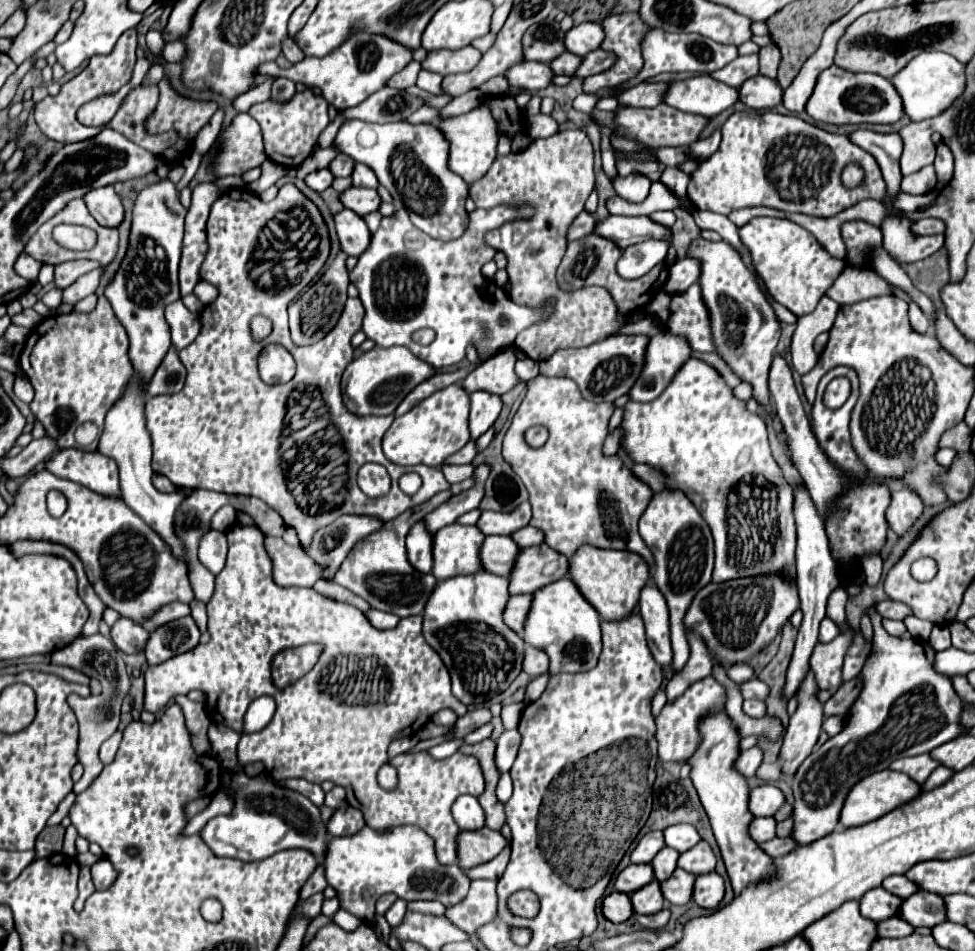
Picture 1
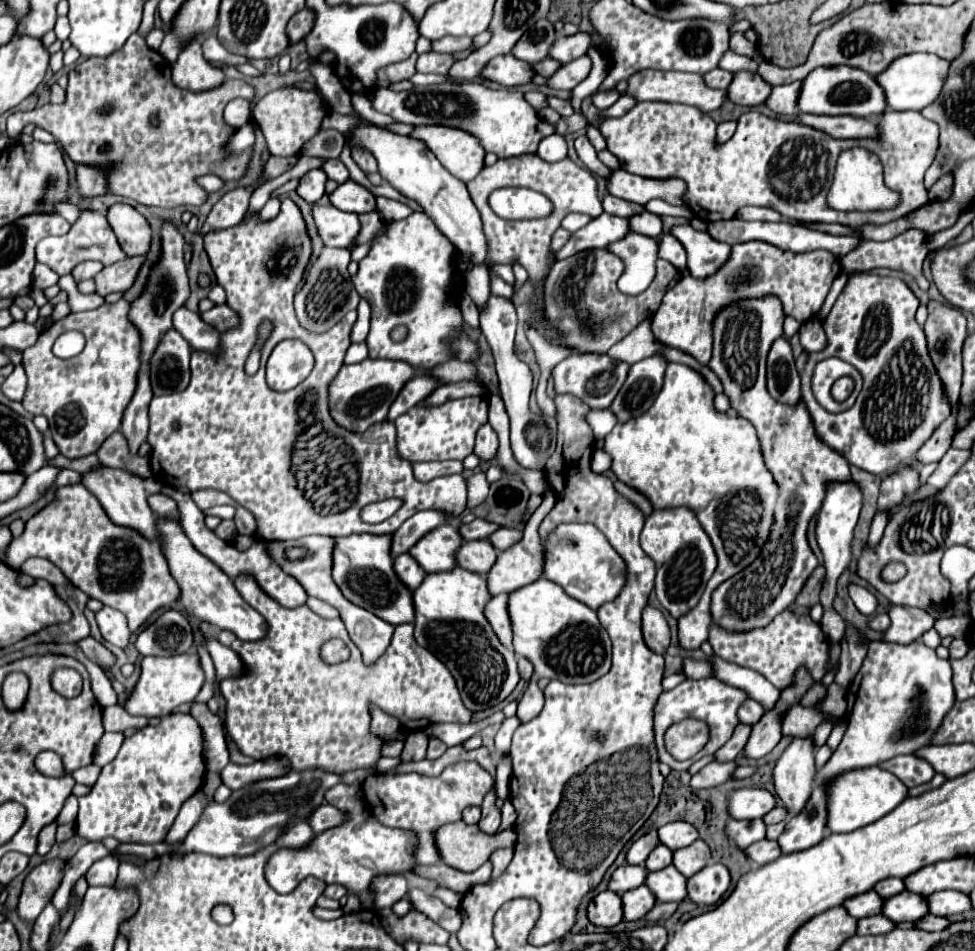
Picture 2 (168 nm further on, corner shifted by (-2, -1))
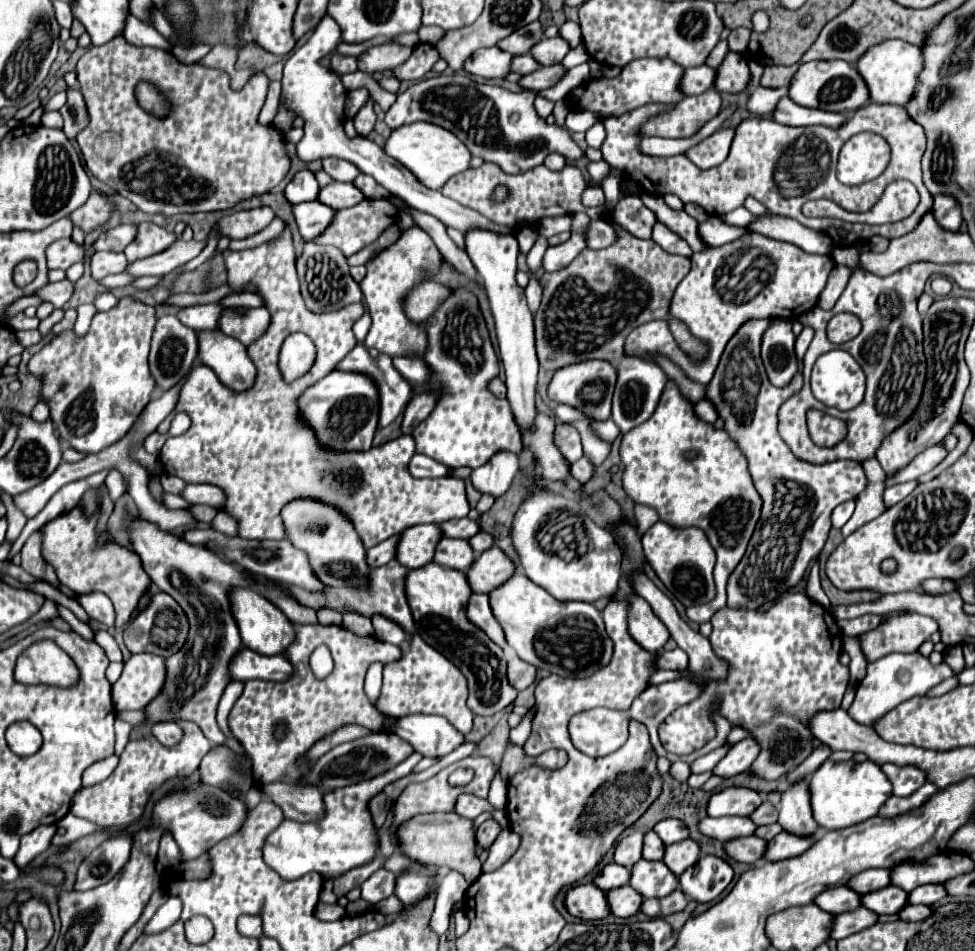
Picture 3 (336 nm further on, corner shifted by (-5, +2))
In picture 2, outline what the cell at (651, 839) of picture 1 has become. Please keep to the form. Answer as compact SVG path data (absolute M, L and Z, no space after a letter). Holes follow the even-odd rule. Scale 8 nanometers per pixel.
M650 830L648 834L640 836L640 838L630 846L630 850L626 852L626 862L628 862L628 864L644 864L646 856L648 856L658 844L660 844L660 840L658 840L656 830Z

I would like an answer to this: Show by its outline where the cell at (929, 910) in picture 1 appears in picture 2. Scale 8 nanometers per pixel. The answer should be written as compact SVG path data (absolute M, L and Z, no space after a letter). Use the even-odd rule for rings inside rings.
M904 890L898 896L890 896L890 900L886 900L882 914L894 922L916 922L928 914L926 898Z

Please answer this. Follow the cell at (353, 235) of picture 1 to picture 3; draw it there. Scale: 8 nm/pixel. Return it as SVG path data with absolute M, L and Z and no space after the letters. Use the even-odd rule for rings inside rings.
M309 201L309 203L297 203L293 207L295 221L299 225L299 231L305 241L317 239L335 219L335 211L323 205L321 201Z

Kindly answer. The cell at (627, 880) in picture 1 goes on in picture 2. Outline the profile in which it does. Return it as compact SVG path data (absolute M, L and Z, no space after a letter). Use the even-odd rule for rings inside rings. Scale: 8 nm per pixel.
M620 866L612 872L612 878L608 882L608 890L616 892L616 894L624 894L632 888L638 888L642 886L646 880L646 868L642 866Z

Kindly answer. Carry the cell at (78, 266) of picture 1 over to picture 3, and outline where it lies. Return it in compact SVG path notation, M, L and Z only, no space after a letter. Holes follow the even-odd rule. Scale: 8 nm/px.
M95 253L91 257L91 263L89 263L89 269L91 269L91 277L93 279L101 279L105 275L111 275L111 273L121 273L127 265L127 259L123 253Z

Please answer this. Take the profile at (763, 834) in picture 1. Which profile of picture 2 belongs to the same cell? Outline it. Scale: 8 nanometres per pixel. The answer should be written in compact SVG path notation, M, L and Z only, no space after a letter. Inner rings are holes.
M762 818L758 820L728 820L726 836L740 848L748 848L750 844L766 838L766 824Z

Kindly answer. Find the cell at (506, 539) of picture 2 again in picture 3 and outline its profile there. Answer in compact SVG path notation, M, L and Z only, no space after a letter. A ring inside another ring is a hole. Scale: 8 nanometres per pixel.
M479 531L475 537L469 539L469 543L471 543L473 549L475 549L475 553L487 551L489 547L493 547L493 541L495 541L495 537L493 537L491 533L487 533L487 531Z

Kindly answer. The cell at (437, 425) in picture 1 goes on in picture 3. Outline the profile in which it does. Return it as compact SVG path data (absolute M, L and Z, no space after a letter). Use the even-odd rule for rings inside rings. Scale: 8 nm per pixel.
M453 291L453 297L425 321L429 325L429 351L425 363L439 363L437 383L441 383L441 401L433 413L413 429L417 453L443 465L481 467L497 451L521 453L519 427L513 421L509 401L497 399L487 391L487 383L499 373L499 361L493 351L477 297L469 291Z

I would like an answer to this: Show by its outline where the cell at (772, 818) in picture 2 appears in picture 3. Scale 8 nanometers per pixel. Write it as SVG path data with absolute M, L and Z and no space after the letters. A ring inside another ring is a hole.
M765 801L757 811L753 811L751 815L749 815L753 821L757 821L757 825L769 825L769 823L775 823L777 821L777 809L769 803L769 801Z

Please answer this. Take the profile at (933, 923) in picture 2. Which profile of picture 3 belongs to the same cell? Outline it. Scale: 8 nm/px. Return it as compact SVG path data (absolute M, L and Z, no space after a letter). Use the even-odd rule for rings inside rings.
M907 905L899 917L905 921L923 921L923 919L931 917L931 913L933 913L933 909L927 905Z

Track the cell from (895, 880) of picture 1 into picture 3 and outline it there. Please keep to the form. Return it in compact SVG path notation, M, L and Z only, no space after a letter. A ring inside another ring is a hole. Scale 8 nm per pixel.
M869 869L865 873L859 873L847 887L857 889L857 893L867 895L887 885L891 885L891 869Z

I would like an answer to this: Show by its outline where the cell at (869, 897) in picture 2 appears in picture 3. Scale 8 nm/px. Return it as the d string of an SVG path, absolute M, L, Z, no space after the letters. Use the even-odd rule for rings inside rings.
M837 887L837 889L827 889L821 895L817 895L815 903L829 913L847 913L857 907L861 907L861 893L849 889L849 887Z

